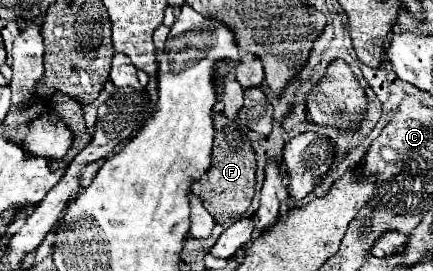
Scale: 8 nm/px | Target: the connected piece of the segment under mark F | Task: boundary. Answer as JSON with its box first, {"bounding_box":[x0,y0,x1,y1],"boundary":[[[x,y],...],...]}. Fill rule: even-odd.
{"bounding_box":[191,111,255,223],"boundary":[[[213,111],[213,125],[215,125],[215,141],[213,141],[213,161],[205,175],[191,185],[193,193],[201,197],[205,209],[213,215],[215,223],[225,223],[227,219],[241,217],[253,199],[255,187],[255,153],[247,135],[241,127],[227,119],[223,111]]]}

